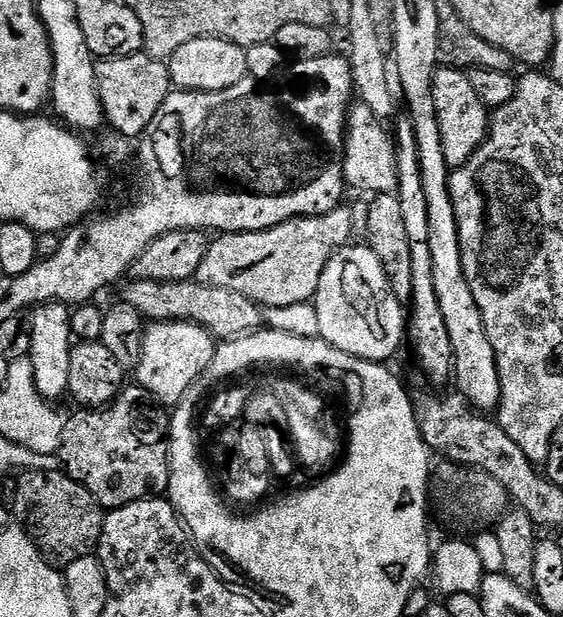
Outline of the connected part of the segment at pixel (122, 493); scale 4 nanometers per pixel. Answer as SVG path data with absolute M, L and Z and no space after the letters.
M139 385L125 386L112 402L99 409L76 409L64 421L58 452L63 470L88 490L104 509L130 505L149 497L160 497L168 490L168 420L169 412Z

